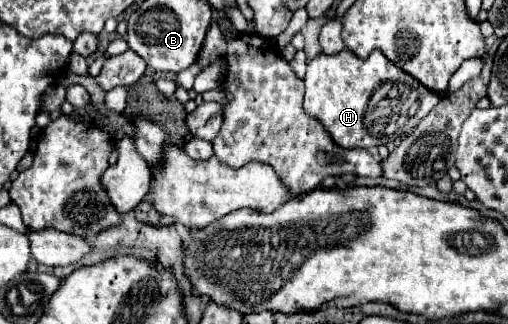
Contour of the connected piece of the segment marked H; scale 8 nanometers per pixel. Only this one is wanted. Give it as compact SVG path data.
M350 50L340 54L318 54L308 62L304 112L320 118L336 144L342 148L370 148L396 142L408 134L416 124L446 96L456 92L462 84L478 78L482 60L466 60L462 68L450 78L446 92L432 92L414 76L400 70L380 50L374 50L366 60Z

